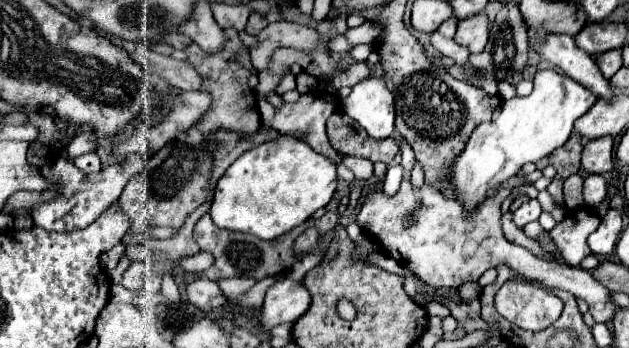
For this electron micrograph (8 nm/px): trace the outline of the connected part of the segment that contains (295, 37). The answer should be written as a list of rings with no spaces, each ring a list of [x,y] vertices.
[[[274,22],[268,24],[258,36],[258,46],[250,48],[250,56],[252,56],[252,66],[262,72],[270,66],[272,54],[278,48],[295,48],[305,52],[316,50],[318,46],[318,32],[314,28],[302,26],[302,24],[294,24],[294,22]]]

